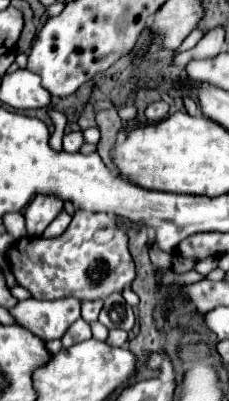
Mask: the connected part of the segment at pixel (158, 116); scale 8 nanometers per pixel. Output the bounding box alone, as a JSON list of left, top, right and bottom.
[146,101,168,123]

